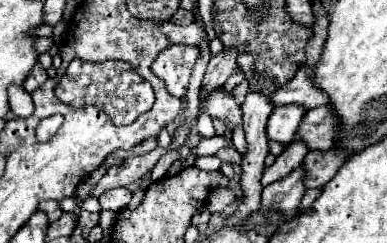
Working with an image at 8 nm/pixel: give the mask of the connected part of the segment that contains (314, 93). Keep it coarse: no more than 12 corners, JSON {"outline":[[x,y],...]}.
{"outline":[[305,67],[271,95],[275,109],[301,105],[307,111],[327,105]]}

